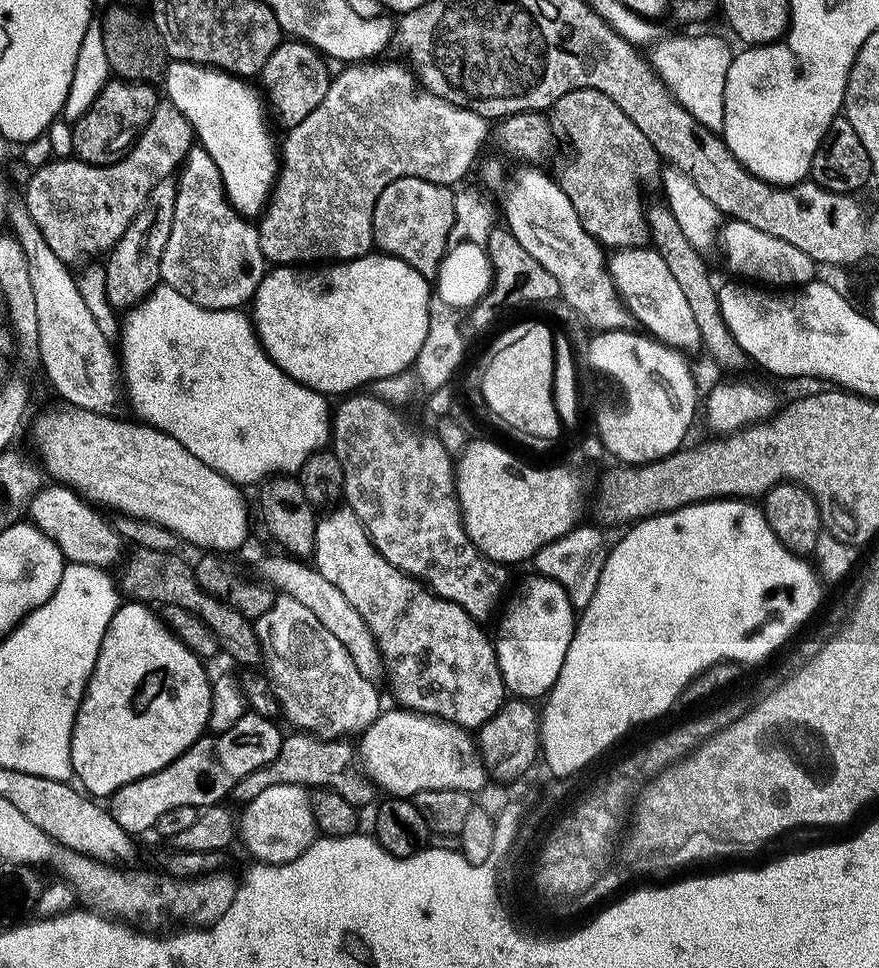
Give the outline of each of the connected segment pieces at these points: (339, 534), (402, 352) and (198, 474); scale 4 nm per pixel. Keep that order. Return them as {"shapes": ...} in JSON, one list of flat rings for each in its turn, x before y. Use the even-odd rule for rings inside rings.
{"shapes":[[[344,506,342,510,334,513,332,516,324,515,317,521,315,534,315,550,314,550,314,566,319,570,324,578,330,582,334,582,338,586,338,590,342,590,342,594,346,594,346,602,350,602,350,606,354,606,354,610,364,619,368,629,372,631,372,637,376,640,377,647,380,648,380,657,383,660,383,666,386,673,386,681,392,687,392,696,397,700,401,709,410,712,419,712,422,716,435,716,438,720,448,720,451,712,484,712,488,708,488,704,492,704,491,711,497,713,506,707,506,701,509,699,510,693,504,687,504,679,502,678,502,670,498,662,498,654,493,637,487,636,483,632,481,621,475,620,470,614,466,614,466,610,462,610,462,606,458,606,454,602,444,600,441,596,429,591,418,580,405,574,402,570,390,566,390,562,386,562,386,558,382,558,382,554,372,544,372,539,368,537,368,532,361,524,361,520,351,510]],[[367,254,316,269,317,272,299,272,301,269,296,266,280,266,269,271,260,283,254,301,254,327,268,357,300,384,335,398,355,393,363,389,363,384,372,386,376,380,407,373,415,365,430,331,434,288,429,277,418,274,418,270,398,258,383,254]],[[59,406,60,408,52,408,49,412,44,412,32,424,32,440,36,443,35,455,38,457,39,463,42,465,45,473,49,477,52,476,57,485,67,486,72,491,84,497,85,500,93,505,101,506,105,504,108,508,113,508,114,513,123,514,125,516,138,519,140,521,148,521,152,524,158,524,167,531,173,532,181,541,189,540,192,544,197,544,200,548,206,548,212,554,223,554,222,552,239,553,241,548,245,546,248,536,248,504,244,501,244,496,239,487,233,484,232,481,222,475,221,472,215,472,210,466,206,466,198,458,194,458,190,454,190,450,186,450,186,446,182,446,182,442,178,442,168,432,160,432,157,428,149,428,143,422,135,422,131,424,128,420,118,420,113,416,99,416,96,413,91,413,90,410,74,408,69,406]]]}

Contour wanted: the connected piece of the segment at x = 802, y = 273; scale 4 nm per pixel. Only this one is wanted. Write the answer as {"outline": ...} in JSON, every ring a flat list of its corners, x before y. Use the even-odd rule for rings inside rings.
{"outline":[[741,220,725,223,722,229,722,248,728,255,728,264,740,276,749,276,752,280,765,280,765,285,781,284,781,289,788,290,793,286,803,286,817,279,818,265,805,252,790,246,762,230,754,230],[792,284,792,285,791,285]]}

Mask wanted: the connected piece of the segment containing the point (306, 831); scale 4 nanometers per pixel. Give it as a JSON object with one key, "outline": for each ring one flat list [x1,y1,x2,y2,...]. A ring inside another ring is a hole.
{"outline":[[270,786,266,794,247,805,244,821,239,821,238,832,244,835,244,844,261,864,289,864,306,854,318,839,318,829,313,812,314,800,309,789,290,786]]}

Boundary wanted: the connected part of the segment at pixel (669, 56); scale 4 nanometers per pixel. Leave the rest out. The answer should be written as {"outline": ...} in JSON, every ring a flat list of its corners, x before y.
{"outline":[[664,40,650,54,655,75,683,108,704,128,723,129,724,91,734,52,724,40]]}

